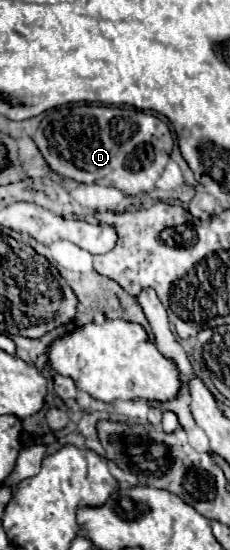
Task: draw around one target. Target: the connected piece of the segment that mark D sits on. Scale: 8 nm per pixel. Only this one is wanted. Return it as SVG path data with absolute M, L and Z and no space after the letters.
M64 105L48 111L34 141L46 163L64 177L80 183L112 185L126 195L152 191L172 153L172 135L164 121L134 107Z

